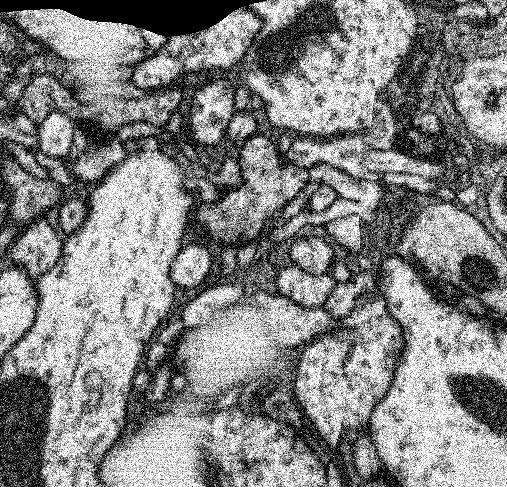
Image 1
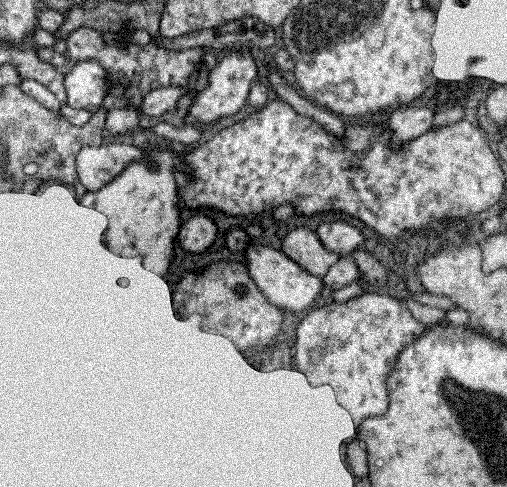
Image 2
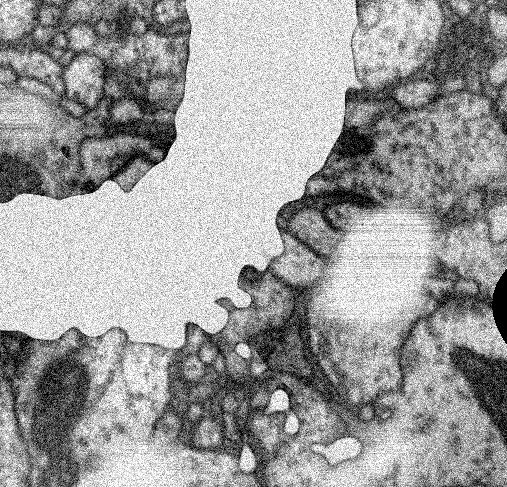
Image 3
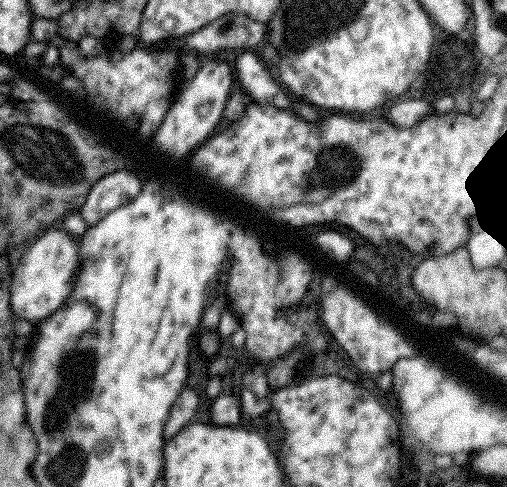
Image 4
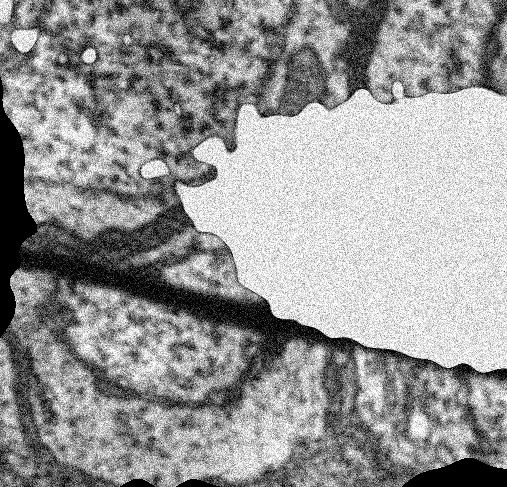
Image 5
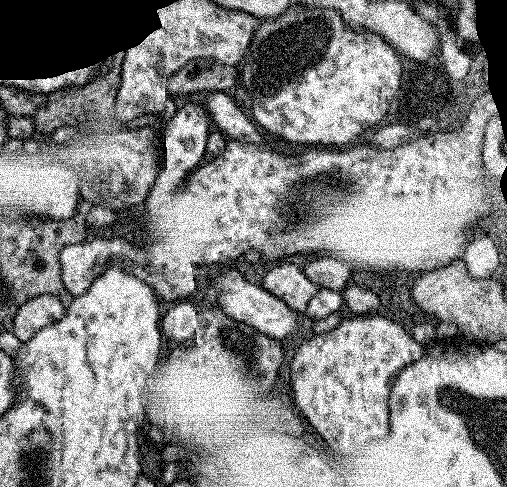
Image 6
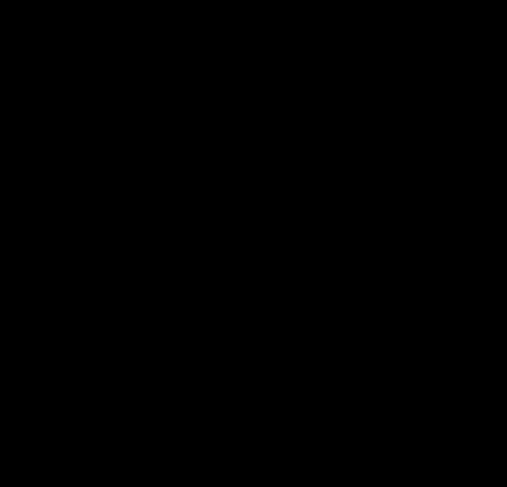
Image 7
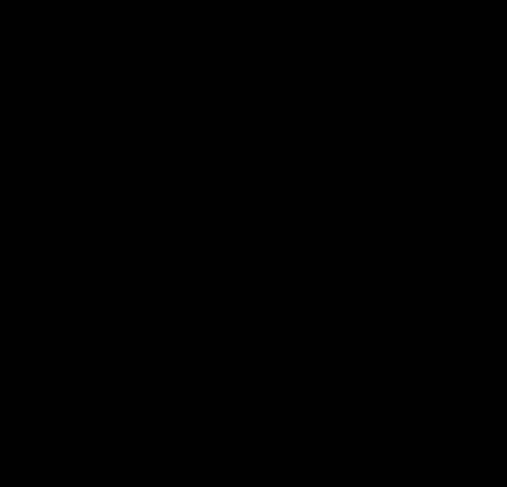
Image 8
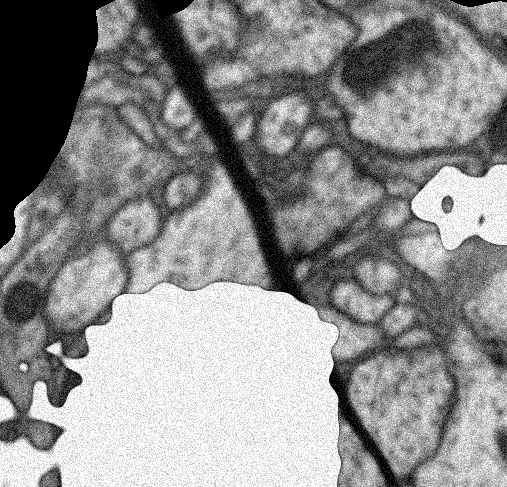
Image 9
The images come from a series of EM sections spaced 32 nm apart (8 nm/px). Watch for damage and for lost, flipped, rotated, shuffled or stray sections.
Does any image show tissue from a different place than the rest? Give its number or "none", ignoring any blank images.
5

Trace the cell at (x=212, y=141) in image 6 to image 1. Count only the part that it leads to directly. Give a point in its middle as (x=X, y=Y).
(x=243, y=126)

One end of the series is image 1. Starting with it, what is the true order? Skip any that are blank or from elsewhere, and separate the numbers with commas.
1, 9, 2, 3, 4, 6

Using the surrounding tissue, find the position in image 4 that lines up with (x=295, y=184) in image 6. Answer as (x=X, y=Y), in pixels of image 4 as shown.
(x=313, y=150)

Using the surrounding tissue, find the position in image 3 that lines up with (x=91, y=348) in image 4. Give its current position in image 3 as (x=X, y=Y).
(x=77, y=367)

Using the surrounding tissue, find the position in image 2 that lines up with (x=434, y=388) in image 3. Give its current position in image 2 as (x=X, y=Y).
(x=418, y=416)

